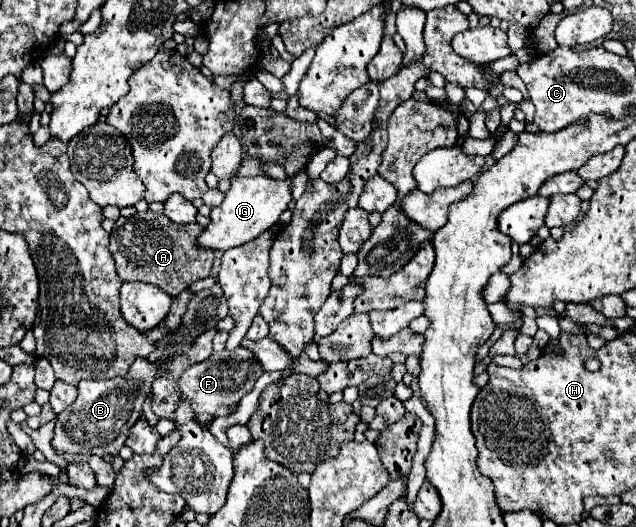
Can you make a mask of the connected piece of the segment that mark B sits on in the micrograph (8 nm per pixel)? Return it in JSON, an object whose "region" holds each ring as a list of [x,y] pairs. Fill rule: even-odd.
{"region":[[[170,352],[162,356],[158,364],[150,362],[148,358],[136,358],[132,362],[132,368],[128,370],[128,376],[124,378],[82,380],[78,384],[76,402],[60,416],[56,416],[56,428],[52,440],[54,450],[70,454],[96,454],[96,456],[118,454],[128,438],[130,428],[142,416],[142,406],[146,396],[152,392],[152,382],[162,374],[166,358],[172,356],[176,354]]]}

